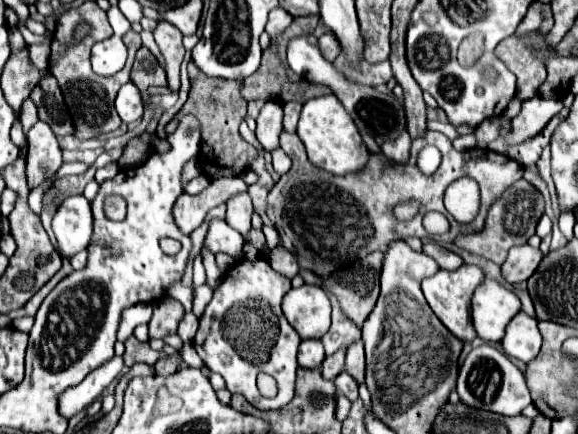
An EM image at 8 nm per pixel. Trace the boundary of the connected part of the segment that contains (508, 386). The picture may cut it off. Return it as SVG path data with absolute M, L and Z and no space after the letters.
M481 344L467 354L463 366L459 368L457 392L459 392L461 402L465 402L467 406L493 410L503 416L517 416L517 414L521 414L521 410L525 406L531 404L525 376L507 356L503 356L491 344Z

